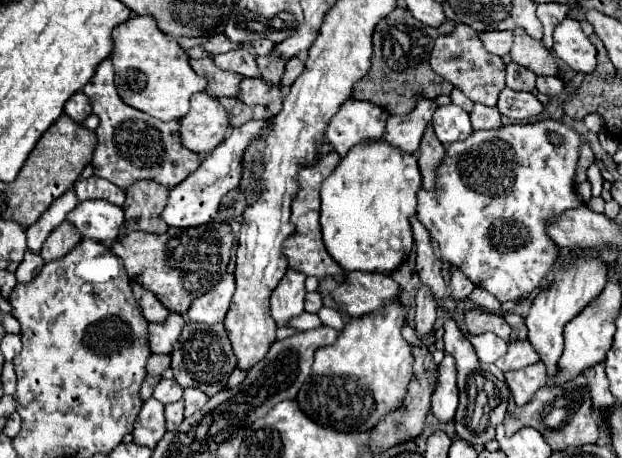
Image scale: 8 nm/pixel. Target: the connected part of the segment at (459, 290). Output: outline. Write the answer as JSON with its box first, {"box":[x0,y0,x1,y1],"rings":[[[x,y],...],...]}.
{"box":[449,271,475,303],"rings":[[[457,271],[457,273],[451,275],[451,283],[449,283],[449,285],[451,285],[451,299],[453,299],[455,303],[465,301],[467,295],[475,289],[475,285],[473,285],[467,277],[463,277],[461,271]]]}

